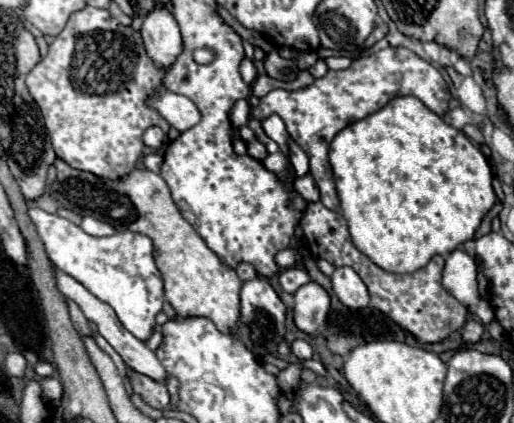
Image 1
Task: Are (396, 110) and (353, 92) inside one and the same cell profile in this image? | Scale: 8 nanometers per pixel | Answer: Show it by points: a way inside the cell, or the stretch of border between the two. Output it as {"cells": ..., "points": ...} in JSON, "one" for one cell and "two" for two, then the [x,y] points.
{"cells":"two","points":[[365,118],[383,109],[385,105],[389,104],[389,101],[391,101],[391,99],[396,99],[398,96],[410,96]]}

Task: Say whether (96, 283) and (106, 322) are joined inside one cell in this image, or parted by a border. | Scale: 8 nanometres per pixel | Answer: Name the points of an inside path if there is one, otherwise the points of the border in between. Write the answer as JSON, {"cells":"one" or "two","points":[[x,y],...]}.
{"cells":"two","points":[[54,266],[57,266],[67,275],[71,275],[71,277],[83,283],[95,297],[108,303],[115,310],[123,327],[143,342]]}

